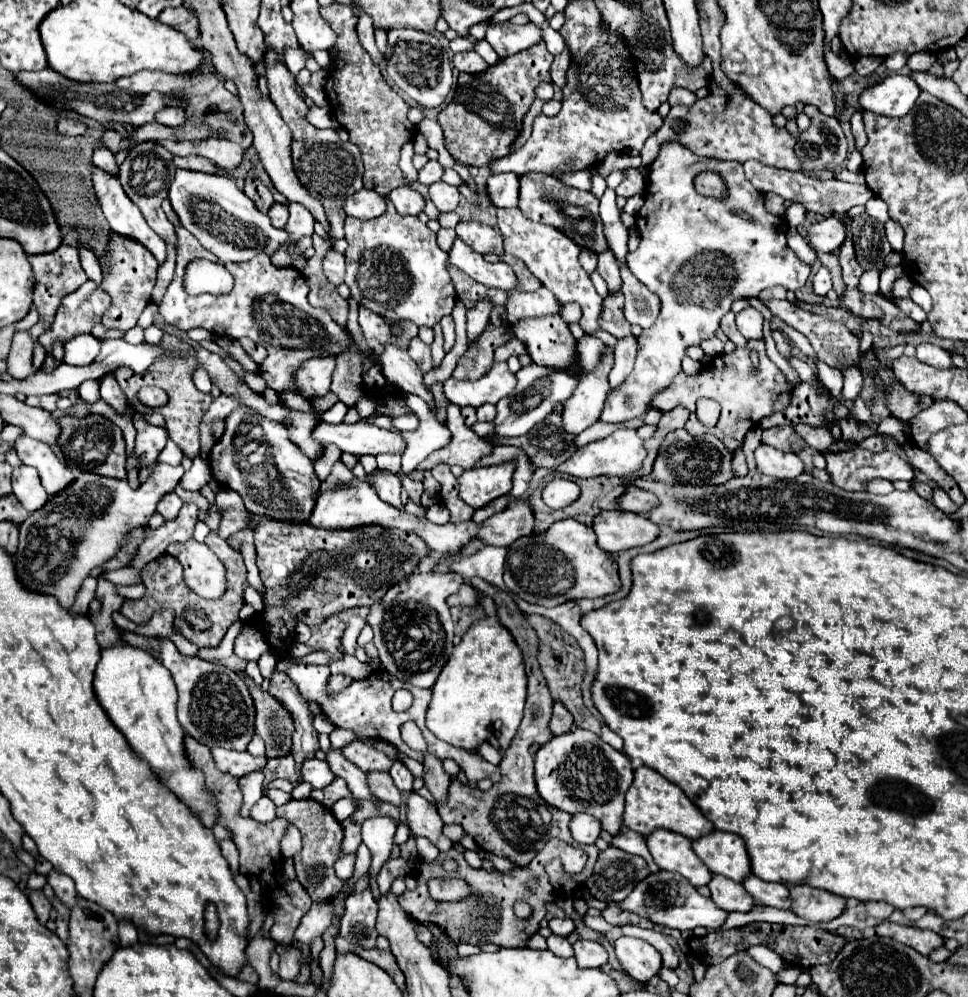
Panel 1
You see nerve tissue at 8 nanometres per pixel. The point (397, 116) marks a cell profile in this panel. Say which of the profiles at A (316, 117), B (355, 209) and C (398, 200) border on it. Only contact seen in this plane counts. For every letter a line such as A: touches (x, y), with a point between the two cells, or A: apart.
A: touches (334, 115)
B: touches (375, 191)
C: touches (396, 187)

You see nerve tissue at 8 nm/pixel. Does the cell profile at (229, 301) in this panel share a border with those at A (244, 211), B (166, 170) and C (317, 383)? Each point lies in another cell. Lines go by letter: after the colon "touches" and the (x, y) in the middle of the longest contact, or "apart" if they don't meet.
A: touches (199, 242)
B: touches (175, 235)
C: touches (306, 361)

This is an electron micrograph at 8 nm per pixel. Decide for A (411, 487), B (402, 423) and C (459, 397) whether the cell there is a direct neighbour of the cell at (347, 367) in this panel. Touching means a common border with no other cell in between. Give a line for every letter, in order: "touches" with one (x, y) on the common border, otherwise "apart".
A: apart
B: apart
C: apart

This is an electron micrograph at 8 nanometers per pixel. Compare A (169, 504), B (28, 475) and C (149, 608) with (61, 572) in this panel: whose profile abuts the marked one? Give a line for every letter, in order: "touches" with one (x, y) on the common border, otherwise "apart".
A: touches (160, 497)
B: touches (40, 507)
C: apart

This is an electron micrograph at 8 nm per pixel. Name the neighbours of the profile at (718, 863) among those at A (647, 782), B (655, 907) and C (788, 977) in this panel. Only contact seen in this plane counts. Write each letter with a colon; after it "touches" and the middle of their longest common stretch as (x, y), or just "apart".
A: touches (703, 835)
B: apart
C: apart

